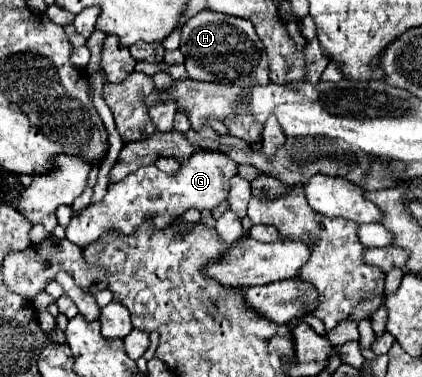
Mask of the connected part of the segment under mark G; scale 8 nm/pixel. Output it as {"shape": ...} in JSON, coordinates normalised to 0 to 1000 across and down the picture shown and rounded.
{"shape":[[[460,398],[441,430],[427,435],[417,462],[379,456],[370,440],[332,440],[322,456],[303,462],[289,483],[261,488],[246,525],[227,538],[204,546],[194,562],[171,573],[156,631],[199,658],[227,642],[261,610],[280,610],[284,621],[318,621],[322,605],[355,584],[370,610],[389,610],[393,599],[412,594],[445,552],[464,557],[502,557],[540,515],[540,472],[559,462],[559,435],[540,408],[521,408],[512,398]]]}

